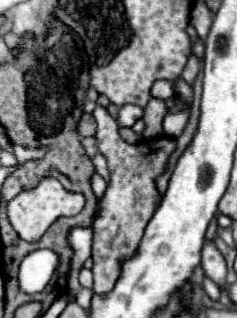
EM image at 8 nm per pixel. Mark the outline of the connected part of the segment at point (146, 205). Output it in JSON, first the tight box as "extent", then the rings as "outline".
{"extent":[93,106,175,294],"outline":[[[97,106],[93,112],[97,120],[97,146],[99,152],[107,158],[109,164],[109,184],[105,194],[99,200],[99,212],[93,220],[93,292],[105,294],[115,286],[115,278],[119,278],[119,266],[123,260],[131,258],[135,254],[143,230],[147,222],[151,220],[151,214],[161,202],[161,196],[155,188],[155,178],[165,170],[169,154],[175,150],[175,140],[169,136],[161,136],[161,140],[143,140],[137,144],[125,142],[117,132],[117,122],[111,118],[111,114]]]}

